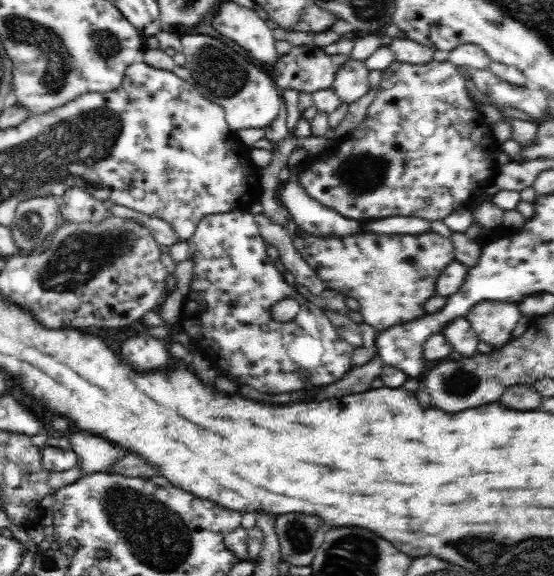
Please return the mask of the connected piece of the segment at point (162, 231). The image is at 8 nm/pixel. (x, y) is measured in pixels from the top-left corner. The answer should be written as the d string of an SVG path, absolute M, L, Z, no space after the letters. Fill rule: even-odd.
M112 202L106 204L106 212L110 212L110 214L116 216L116 218L134 218L134 220L142 222L142 226L148 226L148 230L152 232L152 236L156 238L156 242L158 242L160 246L172 248L174 244L180 242L178 232L172 228L170 222L166 222L166 220L162 220L162 218L150 218L150 216L146 216L146 214L142 214L142 212L136 212L136 210L130 210L130 208L126 208L126 206L112 204Z

